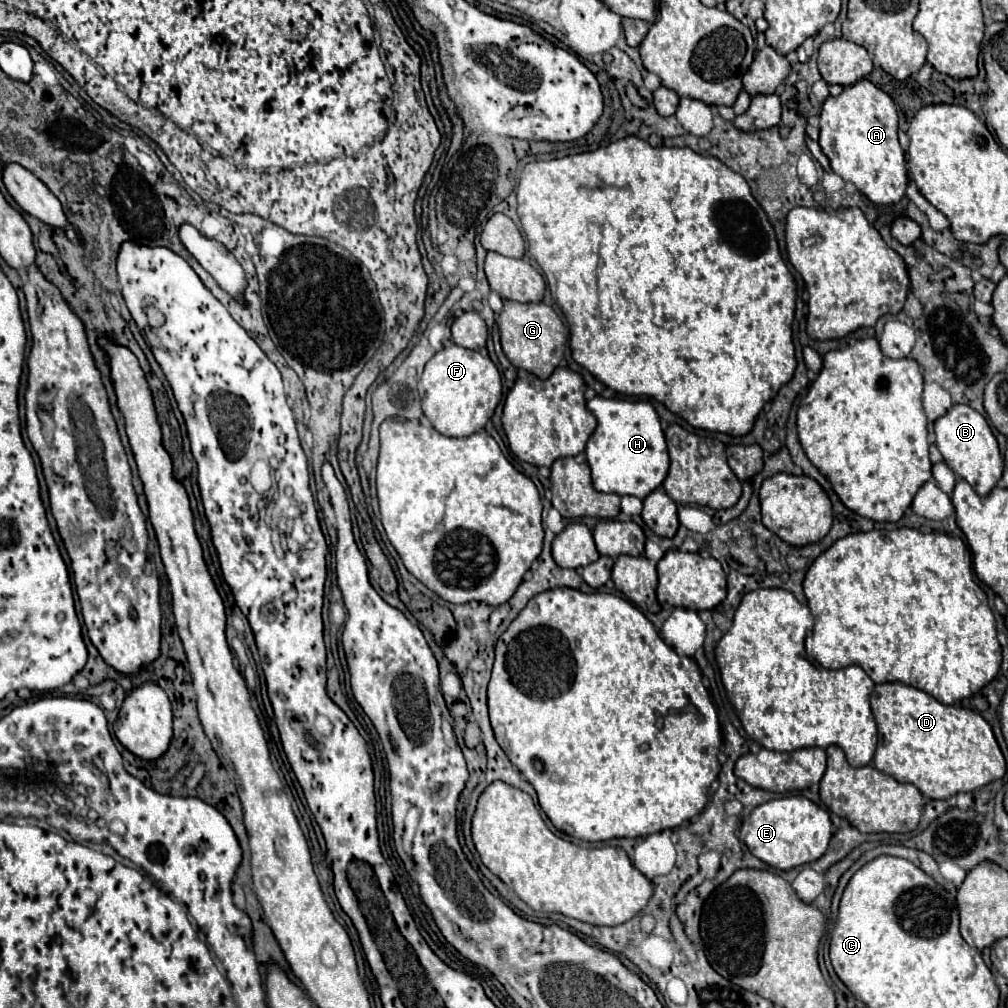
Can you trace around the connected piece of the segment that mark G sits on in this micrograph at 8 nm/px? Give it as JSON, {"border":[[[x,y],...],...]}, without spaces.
{"border":[[[503,301],[503,309],[497,317],[497,327],[501,333],[503,353],[517,369],[525,369],[537,375],[539,379],[547,379],[555,371],[555,367],[559,367],[569,331],[563,325],[561,317],[553,311],[553,307],[545,303]]]}

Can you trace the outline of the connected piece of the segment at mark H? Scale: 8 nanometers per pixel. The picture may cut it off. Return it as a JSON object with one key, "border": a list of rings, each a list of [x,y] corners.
{"border":[[[597,395],[587,401],[587,409],[597,417],[597,429],[585,449],[595,489],[645,499],[663,483],[669,469],[665,435],[653,405],[649,401],[605,399]]]}

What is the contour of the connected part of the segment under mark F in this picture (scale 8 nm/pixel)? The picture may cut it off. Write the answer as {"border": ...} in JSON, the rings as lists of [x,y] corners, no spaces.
{"border":[[[449,343],[437,351],[425,365],[419,379],[419,395],[425,417],[447,437],[469,437],[485,427],[501,401],[501,375],[489,357],[477,351]]]}

